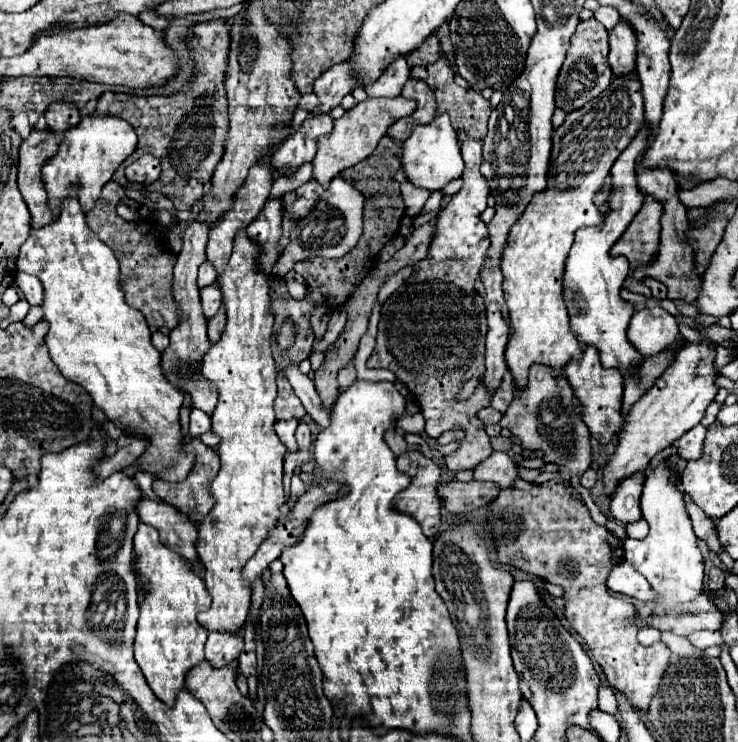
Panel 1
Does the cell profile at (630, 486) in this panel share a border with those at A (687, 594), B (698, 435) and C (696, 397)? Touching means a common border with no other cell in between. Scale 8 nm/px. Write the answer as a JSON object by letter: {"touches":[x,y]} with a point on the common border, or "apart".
{"A":{"touches":[641,494]},"B":"apart","C":{"touches":[625,477]}}

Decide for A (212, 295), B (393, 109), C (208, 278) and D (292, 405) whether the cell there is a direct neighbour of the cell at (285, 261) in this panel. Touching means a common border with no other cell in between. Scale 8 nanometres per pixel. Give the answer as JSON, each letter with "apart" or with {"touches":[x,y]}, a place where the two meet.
{"A":"apart","B":{"touches":[328,184]},"C":"apart","D":{"touches":[358,238]}}

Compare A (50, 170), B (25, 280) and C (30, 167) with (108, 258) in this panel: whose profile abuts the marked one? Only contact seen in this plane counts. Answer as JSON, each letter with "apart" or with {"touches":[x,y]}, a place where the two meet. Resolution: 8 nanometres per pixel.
{"A":{"touches":[77,198]},"B":{"touches":[38,279]},"C":{"touches":[46,225]}}

